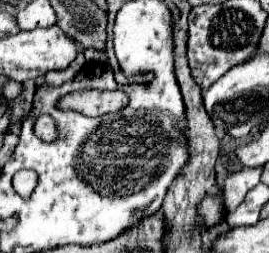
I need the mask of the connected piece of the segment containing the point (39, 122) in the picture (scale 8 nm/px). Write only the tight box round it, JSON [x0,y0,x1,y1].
[34,114,57,142]

